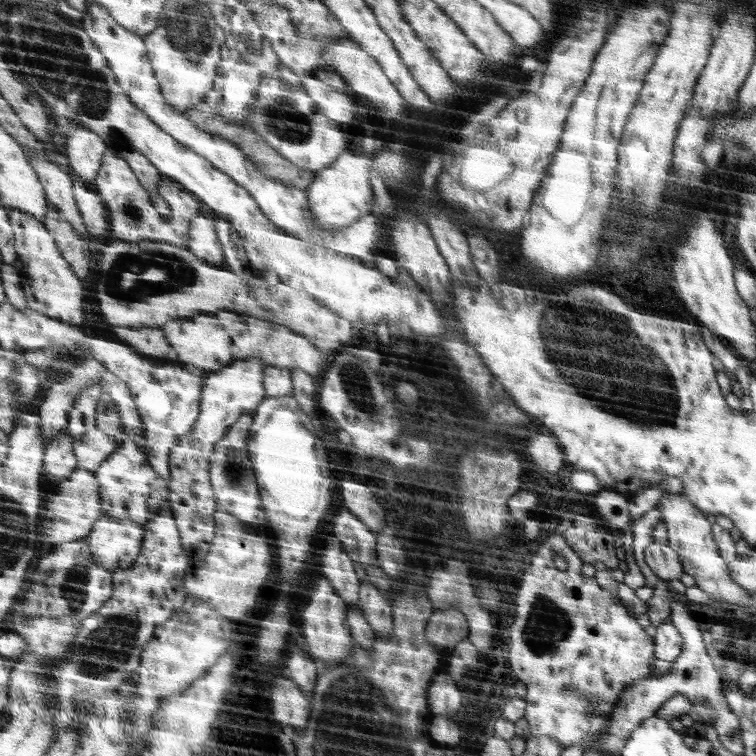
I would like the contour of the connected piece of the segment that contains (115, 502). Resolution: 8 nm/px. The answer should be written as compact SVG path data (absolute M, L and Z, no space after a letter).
M129 440L118 446L108 462L100 465L100 470L96 470L96 478L100 478L100 492L104 500L104 514L118 518L120 520L138 522L146 524L150 518L154 518L164 507L164 502L168 499L170 490L167 483L147 461L146 455L136 442Z

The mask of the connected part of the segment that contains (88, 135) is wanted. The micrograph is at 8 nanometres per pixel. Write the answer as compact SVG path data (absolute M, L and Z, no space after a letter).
M76 127L68 138L68 156L78 179L93 184L102 168L106 144L86 127Z

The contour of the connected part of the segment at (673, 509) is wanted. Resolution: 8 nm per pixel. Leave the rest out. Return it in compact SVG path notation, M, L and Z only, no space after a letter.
M670 491L661 496L661 501L655 509L660 511L663 522L667 525L669 546L678 553L686 574L694 578L695 585L712 596L719 596L726 603L741 607L750 606L748 601L752 598L751 591L733 581L727 560L719 553L714 534L710 534L710 522L706 520L703 511L686 495Z

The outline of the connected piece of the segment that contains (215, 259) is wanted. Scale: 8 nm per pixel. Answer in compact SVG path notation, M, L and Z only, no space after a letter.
M206 210L201 211L191 221L191 240L187 246L196 258L212 265L220 264L225 258L225 254L222 254L223 245L219 241L219 235L214 232L214 223Z

